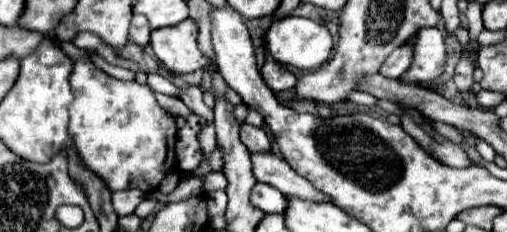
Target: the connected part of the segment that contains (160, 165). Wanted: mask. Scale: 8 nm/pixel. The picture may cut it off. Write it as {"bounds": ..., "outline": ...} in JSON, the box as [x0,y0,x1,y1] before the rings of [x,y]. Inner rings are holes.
{"bounds":[69,60,177,192],"outline":[[[73,60],[73,72],[71,72],[71,88],[75,94],[75,100],[71,104],[71,126],[69,136],[73,138],[83,164],[91,168],[97,176],[101,176],[107,186],[115,190],[127,190],[127,188],[141,188],[143,192],[155,190],[159,182],[165,178],[165,174],[175,168],[175,140],[177,140],[177,122],[175,116],[159,106],[155,100],[155,94],[147,84],[139,84],[137,80],[117,80],[103,70],[99,70],[89,60]]]}

